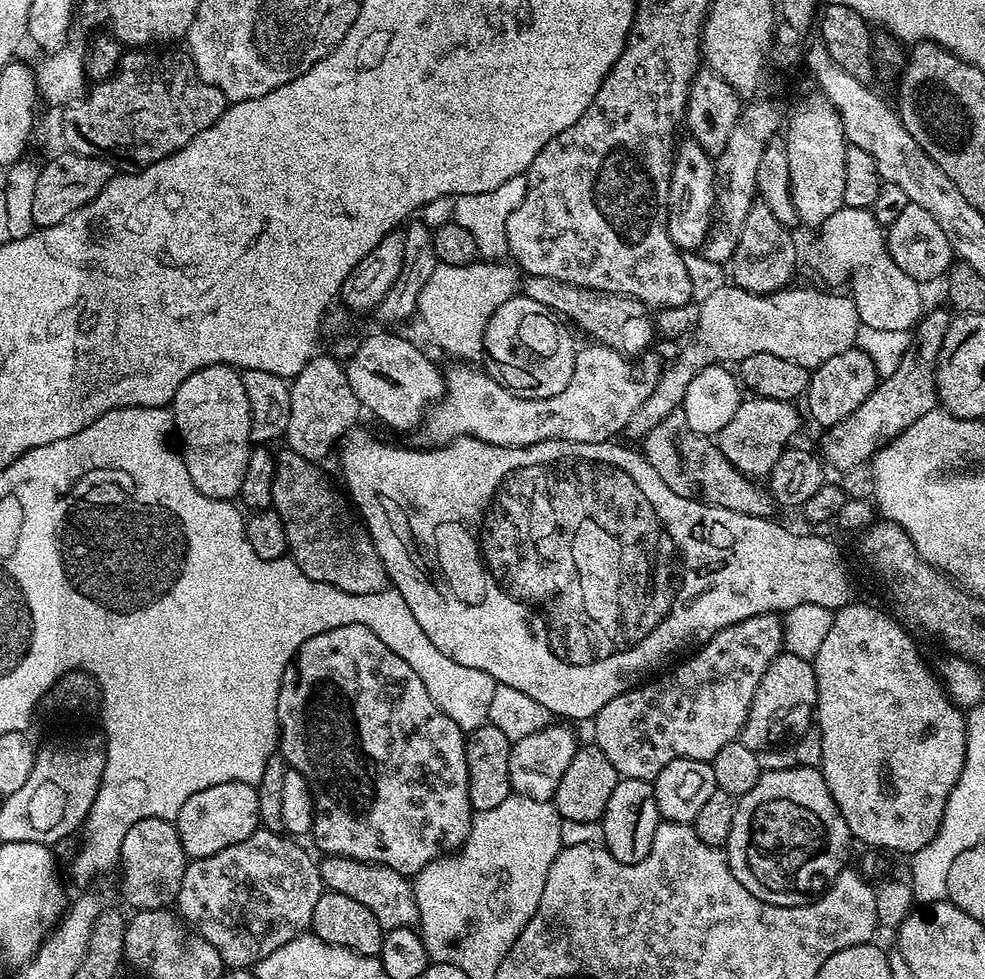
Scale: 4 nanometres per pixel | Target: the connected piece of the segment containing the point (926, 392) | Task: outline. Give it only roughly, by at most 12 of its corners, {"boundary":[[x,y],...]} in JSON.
{"boundary":[[925,311],[898,370],[819,433],[843,474],[937,411],[936,363],[953,317]]}

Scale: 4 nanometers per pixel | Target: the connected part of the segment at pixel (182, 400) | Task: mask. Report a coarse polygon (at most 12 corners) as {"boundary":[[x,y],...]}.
{"boundary":[[215,364],[170,411],[190,482],[235,501],[254,447],[240,372]]}

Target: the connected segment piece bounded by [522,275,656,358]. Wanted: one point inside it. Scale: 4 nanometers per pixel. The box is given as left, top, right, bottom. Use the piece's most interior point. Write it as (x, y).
(624, 324)

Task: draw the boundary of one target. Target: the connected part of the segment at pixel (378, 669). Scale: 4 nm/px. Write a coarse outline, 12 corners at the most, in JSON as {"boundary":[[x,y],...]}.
{"boundary":[[374,630],[296,652],[311,839],[415,874],[474,815],[466,734]]}

